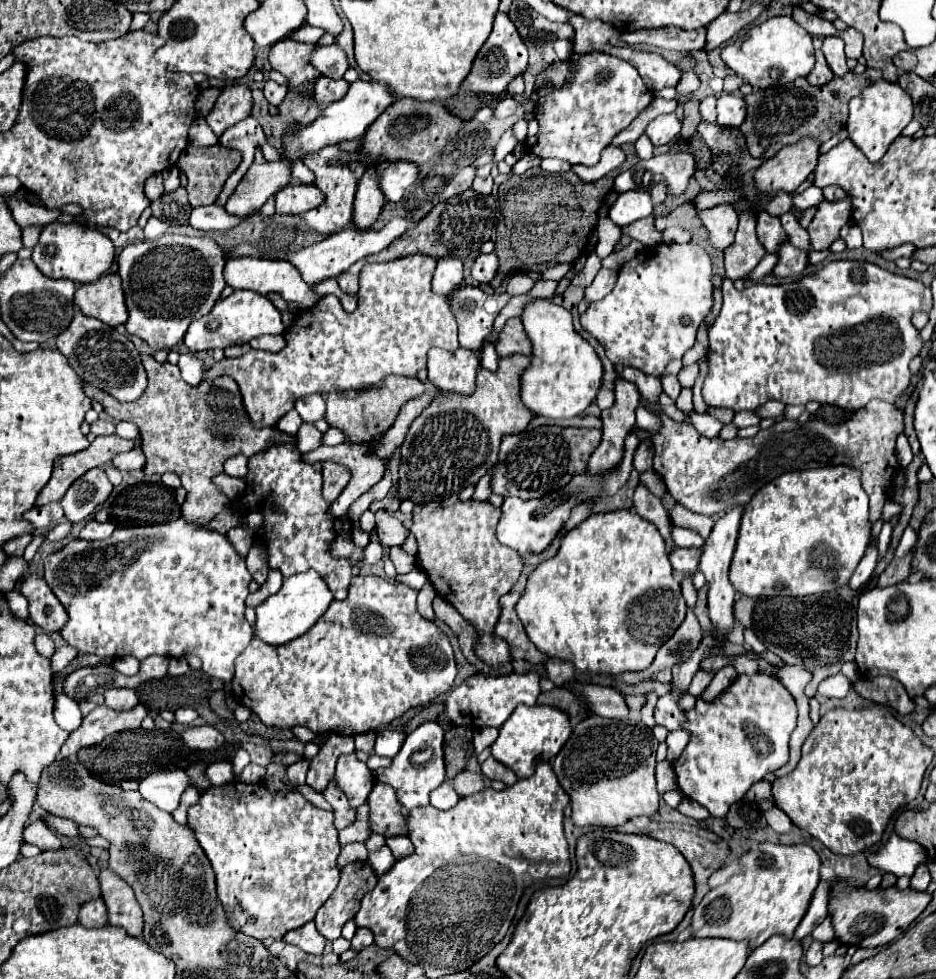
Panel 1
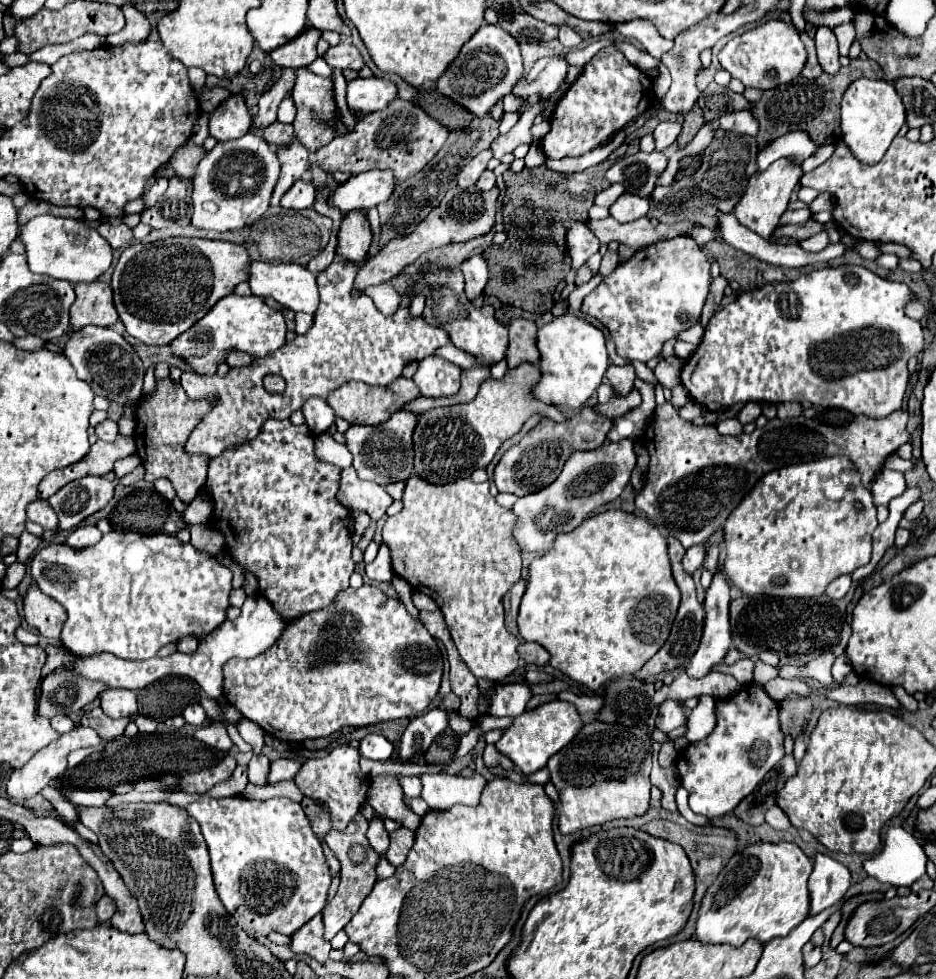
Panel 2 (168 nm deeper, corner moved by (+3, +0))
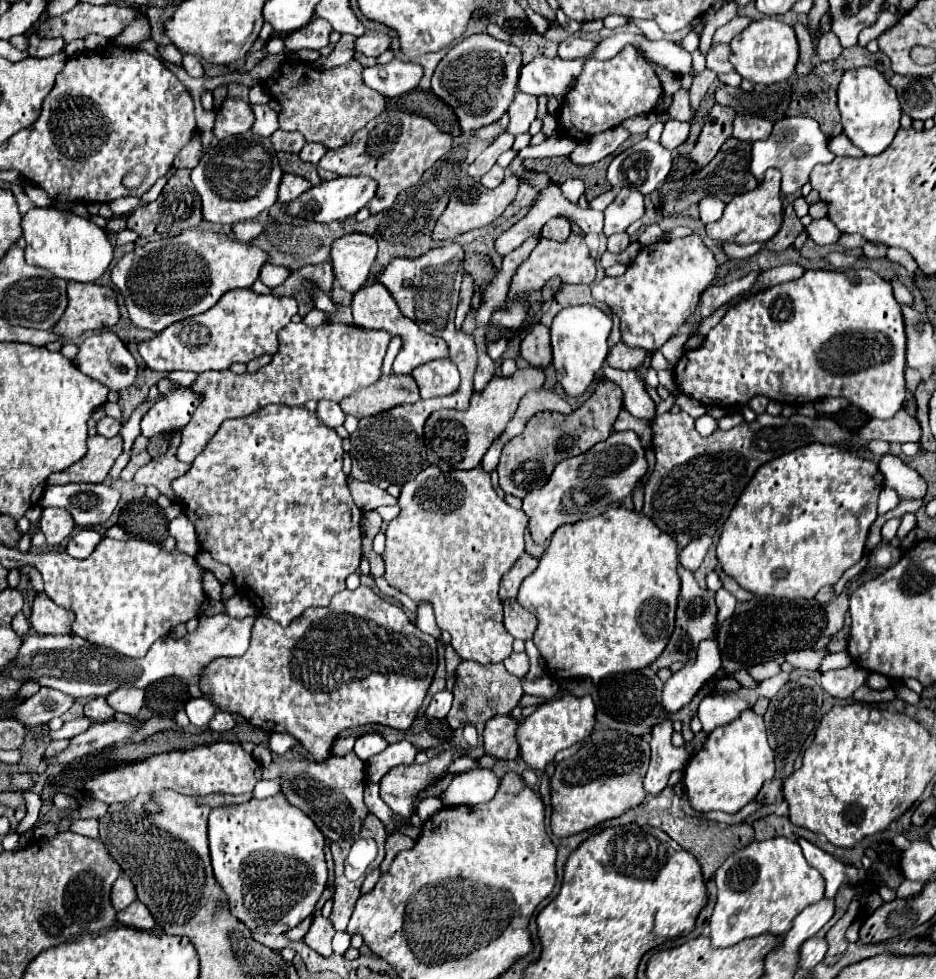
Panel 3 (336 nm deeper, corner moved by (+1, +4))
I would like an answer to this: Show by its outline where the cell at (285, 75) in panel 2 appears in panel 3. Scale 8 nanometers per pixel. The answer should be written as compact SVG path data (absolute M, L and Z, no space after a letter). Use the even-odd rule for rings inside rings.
M253 105L253 113L255 113L255 125L251 129L253 133L261 137L271 137L279 129L277 113L269 105Z

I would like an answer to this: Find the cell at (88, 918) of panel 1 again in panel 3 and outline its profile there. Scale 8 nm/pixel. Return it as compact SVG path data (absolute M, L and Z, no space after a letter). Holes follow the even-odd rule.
M121 875L115 885L113 885L113 891L111 891L111 901L113 901L113 907L117 911L123 911L125 907L129 907L133 901L137 899L137 893L135 893L135 887L131 883L129 877Z

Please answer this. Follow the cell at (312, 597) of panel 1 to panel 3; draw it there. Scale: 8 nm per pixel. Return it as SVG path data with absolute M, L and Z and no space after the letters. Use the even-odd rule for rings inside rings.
M229 615L201 617L199 627L193 633L187 633L183 639L163 637L153 643L149 653L141 659L121 657L119 653L107 651L105 647L93 645L77 635L27 635L21 643L13 665L9 665L9 677L27 683L35 681L41 687L57 689L75 699L95 699L107 697L113 689L119 687L139 687L145 689L155 681L169 677L199 677L201 669L217 657L239 657L249 647L251 627L255 617L233 619Z

